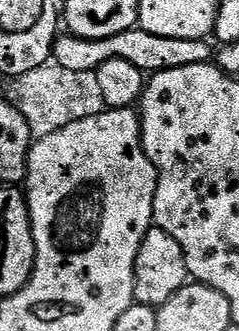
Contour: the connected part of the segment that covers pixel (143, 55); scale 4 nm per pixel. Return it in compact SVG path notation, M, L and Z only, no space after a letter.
M137 27L124 31L120 35L112 35L109 39L102 40L84 40L75 37L74 34L66 33L54 42L54 52L52 54L55 64L64 69L74 72L97 72L109 59L128 59L136 67L140 67L143 73L153 75L160 71L172 71L176 67L188 67L189 65L205 65L211 60L212 49L210 53L209 40L197 41L196 39L164 39L160 35L148 35L148 31Z

